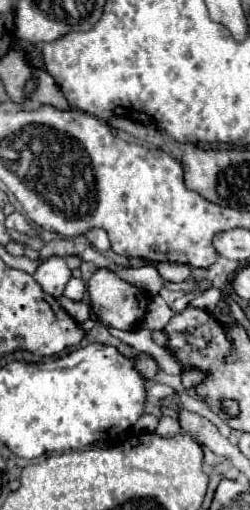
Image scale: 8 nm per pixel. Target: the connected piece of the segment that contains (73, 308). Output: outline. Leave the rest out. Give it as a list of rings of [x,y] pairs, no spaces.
[[[60,297],[58,299],[58,303],[68,311],[68,315],[70,317],[74,317],[78,323],[82,323],[82,321],[86,321],[88,319],[88,313],[90,313],[90,309],[88,309],[88,305],[86,303],[72,303],[68,297]]]

